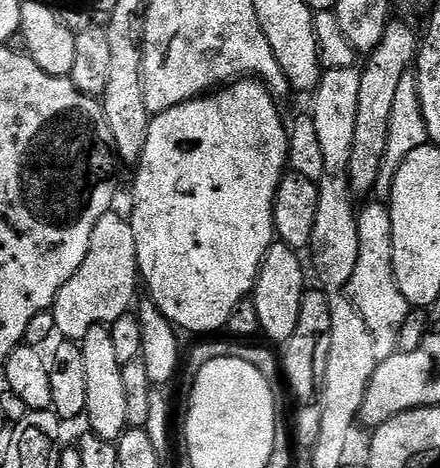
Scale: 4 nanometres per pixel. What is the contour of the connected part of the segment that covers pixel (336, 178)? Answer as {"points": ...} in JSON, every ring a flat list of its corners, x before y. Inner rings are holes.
{"points":[[331,65,323,69,318,86,312,91,314,98,314,123,324,152,326,173,317,179,316,224,312,224,312,236,308,255,314,261,316,270,331,291,339,291,350,282,356,268,356,256,360,256,360,236,355,199,350,189,348,160,352,152,352,131,356,128,356,96,360,92,362,71,357,65],[351,198,351,199,350,199]]}

